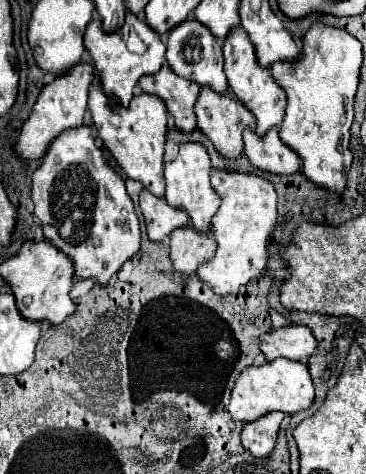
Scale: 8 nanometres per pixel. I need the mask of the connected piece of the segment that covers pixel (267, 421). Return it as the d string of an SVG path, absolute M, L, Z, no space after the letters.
M275 412L275 414L267 414L251 424L245 424L243 432L241 432L245 450L249 450L257 458L267 458L275 448L277 432L279 432L283 418L285 418L285 414Z

